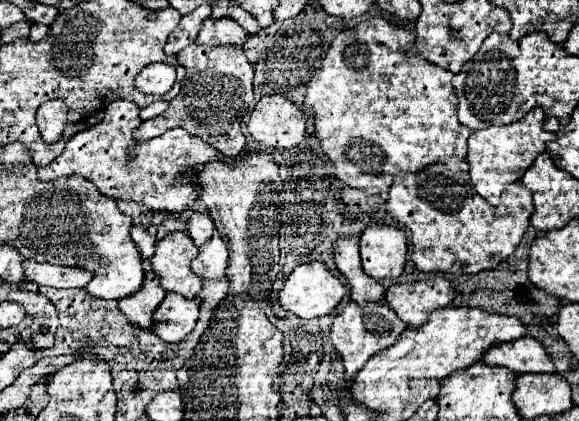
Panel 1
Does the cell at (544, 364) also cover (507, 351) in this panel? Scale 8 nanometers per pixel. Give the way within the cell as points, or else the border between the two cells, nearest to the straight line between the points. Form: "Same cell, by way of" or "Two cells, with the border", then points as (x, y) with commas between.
Same cell, by way of (524, 368)

